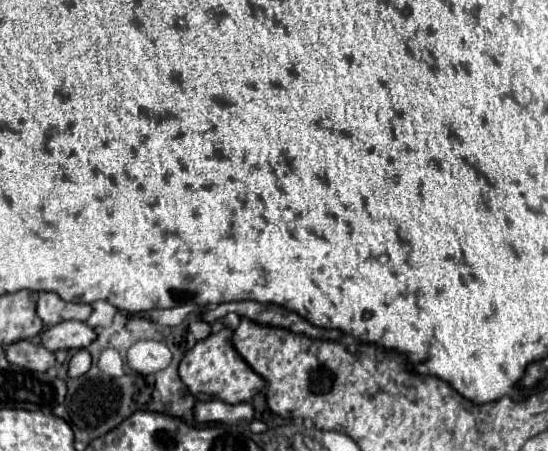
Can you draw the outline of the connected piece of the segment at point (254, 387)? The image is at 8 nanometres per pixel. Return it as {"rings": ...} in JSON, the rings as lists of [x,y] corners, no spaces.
{"rings":[[[223,328],[207,336],[205,340],[197,342],[181,360],[179,376],[193,396],[205,394],[205,396],[223,400],[227,404],[239,404],[239,402],[251,400],[265,386],[265,380],[235,350],[231,342],[231,334],[233,334],[231,328]]]}

